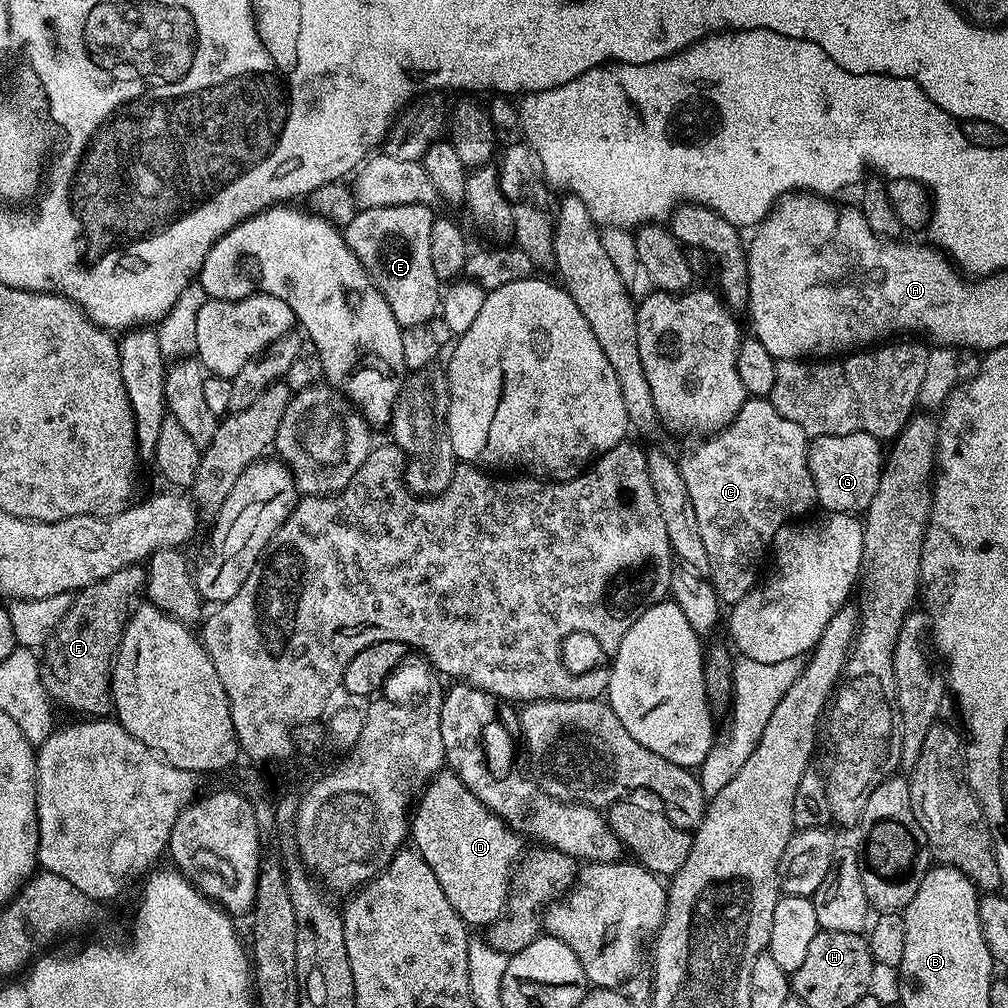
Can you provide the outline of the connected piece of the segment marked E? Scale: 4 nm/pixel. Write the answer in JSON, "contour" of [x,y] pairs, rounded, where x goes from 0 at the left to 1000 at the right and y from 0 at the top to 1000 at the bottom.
{"contour":[[[404,202],[403,204],[379,204],[362,206],[340,223],[339,233],[345,246],[365,270],[369,281],[379,292],[391,312],[391,315],[401,325],[412,321],[424,322],[434,313],[438,293],[438,279],[431,272],[427,260],[427,224],[431,217],[430,207],[423,202]]]}

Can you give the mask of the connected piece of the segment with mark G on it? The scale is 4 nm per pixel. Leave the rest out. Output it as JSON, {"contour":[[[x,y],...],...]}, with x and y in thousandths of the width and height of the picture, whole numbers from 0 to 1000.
{"contour":[[[858,429],[812,433],[802,441],[802,461],[808,474],[810,500],[817,503],[814,505],[818,509],[856,510],[860,508],[871,486],[875,467],[875,440],[868,433]]]}

